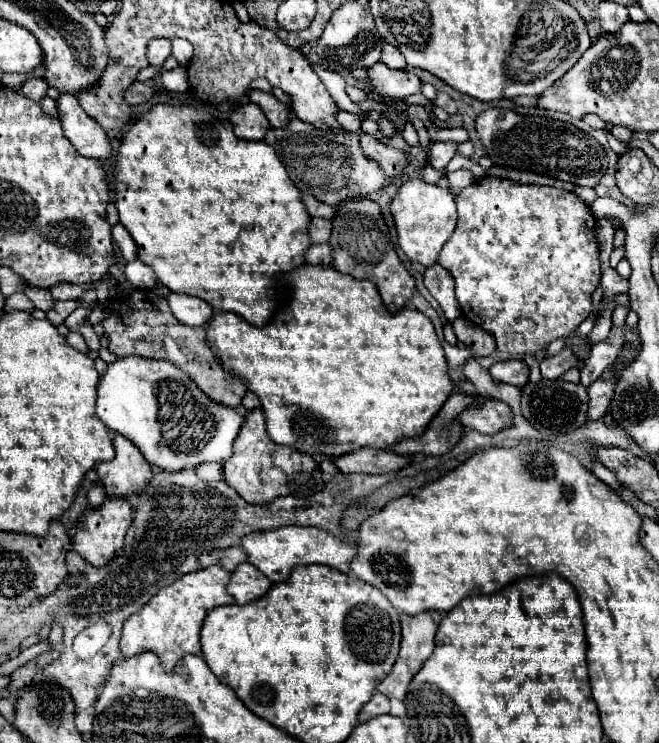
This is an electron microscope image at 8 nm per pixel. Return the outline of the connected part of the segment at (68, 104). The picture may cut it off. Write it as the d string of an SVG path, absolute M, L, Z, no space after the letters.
M61 94L61 98L57 100L57 108L63 132L79 154L97 160L111 158L111 144L107 132L79 106L75 96Z

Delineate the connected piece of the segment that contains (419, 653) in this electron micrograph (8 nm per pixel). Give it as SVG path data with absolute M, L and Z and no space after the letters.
M421 612L417 616L401 616L401 626L403 626L403 640L401 640L401 650L397 656L397 662L391 670L391 674L377 686L377 692L385 694L387 698L397 698L403 700L409 688L409 682L413 680L413 676L419 672L419 668L425 664L425 660L431 656L433 648L435 648L435 632L439 628L443 614L441 612Z

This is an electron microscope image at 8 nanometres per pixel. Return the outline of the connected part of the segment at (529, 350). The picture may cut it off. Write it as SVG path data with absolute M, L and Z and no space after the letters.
M483 176L479 180L475 180L471 186L467 186L457 198L457 228L453 232L453 236L447 240L447 244L443 246L443 250L439 252L437 264L441 264L445 270L449 270L449 274L455 280L455 294L457 300L461 304L461 312L467 320L471 320L473 324L477 324L479 328L483 328L487 334L491 334L495 338L497 350L503 354L517 354L517 356L535 356L539 350L543 350L545 346L549 346L553 340L557 338L567 338L569 334L573 334L579 324L589 318L589 314L593 312L593 290L599 284L601 278L601 270L599 270L599 242L595 238L595 216L591 212L591 208L573 192L565 192L559 188L551 188L551 186L537 186L537 184L519 184L513 180L503 180L503 178L491 178L491 176Z

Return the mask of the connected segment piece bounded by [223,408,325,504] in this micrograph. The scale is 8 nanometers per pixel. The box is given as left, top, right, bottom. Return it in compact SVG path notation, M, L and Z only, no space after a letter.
M251 410L241 426L241 432L235 440L235 452L229 462L223 464L225 482L239 492L251 504L269 504L279 496L295 496L295 498L309 498L323 490L323 474L317 462L295 448L275 444L267 430L265 430L265 416L263 410Z

